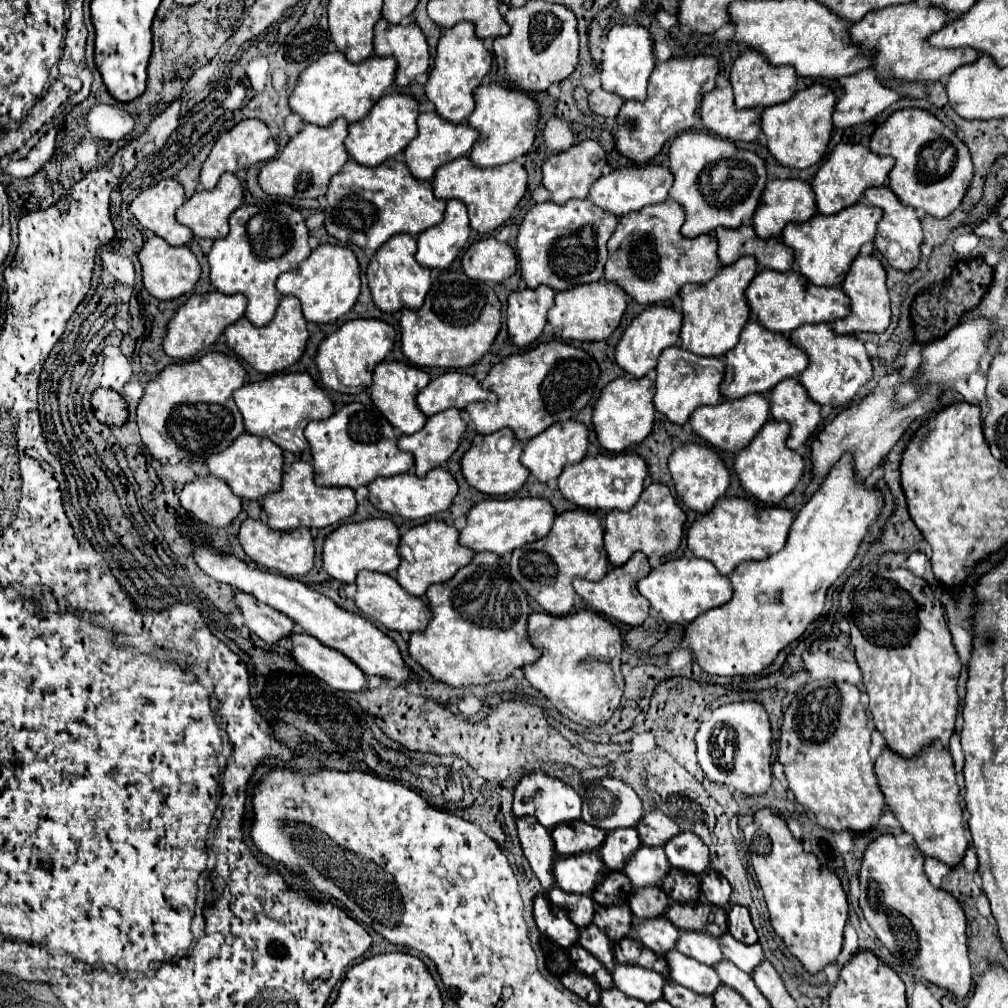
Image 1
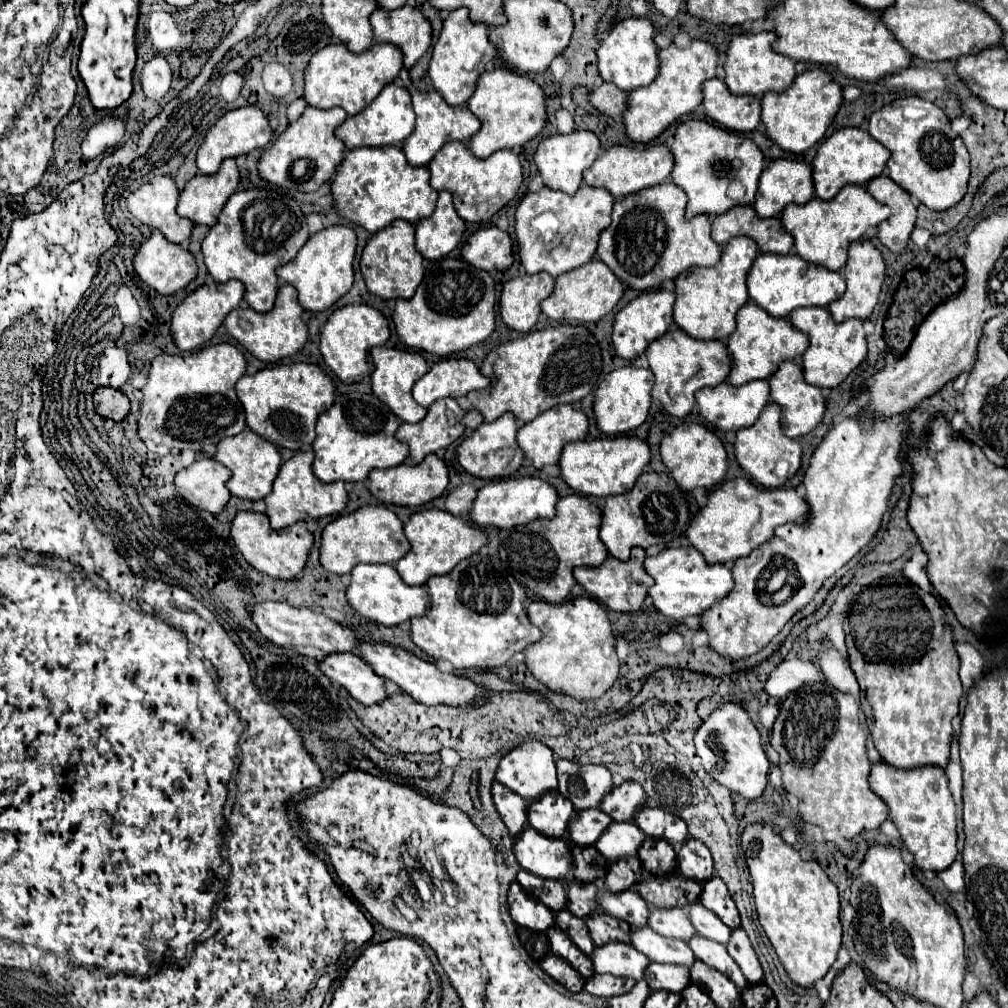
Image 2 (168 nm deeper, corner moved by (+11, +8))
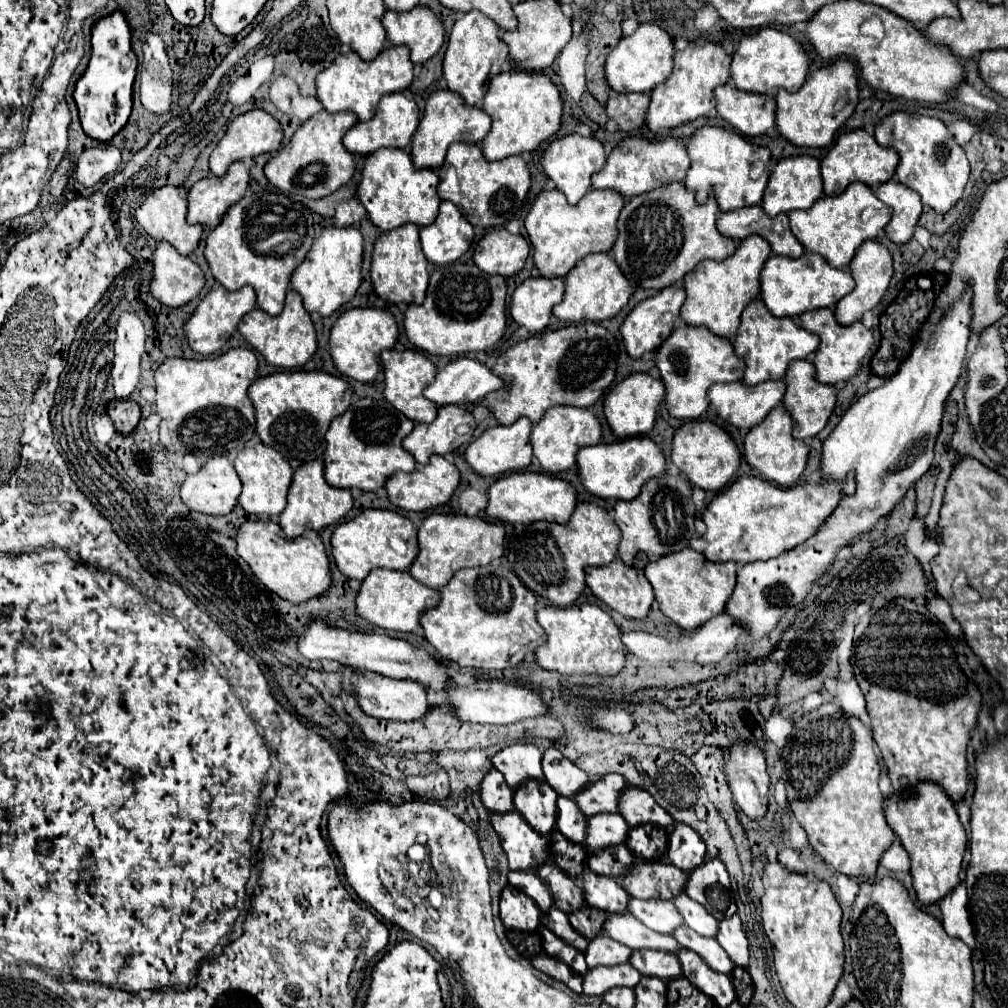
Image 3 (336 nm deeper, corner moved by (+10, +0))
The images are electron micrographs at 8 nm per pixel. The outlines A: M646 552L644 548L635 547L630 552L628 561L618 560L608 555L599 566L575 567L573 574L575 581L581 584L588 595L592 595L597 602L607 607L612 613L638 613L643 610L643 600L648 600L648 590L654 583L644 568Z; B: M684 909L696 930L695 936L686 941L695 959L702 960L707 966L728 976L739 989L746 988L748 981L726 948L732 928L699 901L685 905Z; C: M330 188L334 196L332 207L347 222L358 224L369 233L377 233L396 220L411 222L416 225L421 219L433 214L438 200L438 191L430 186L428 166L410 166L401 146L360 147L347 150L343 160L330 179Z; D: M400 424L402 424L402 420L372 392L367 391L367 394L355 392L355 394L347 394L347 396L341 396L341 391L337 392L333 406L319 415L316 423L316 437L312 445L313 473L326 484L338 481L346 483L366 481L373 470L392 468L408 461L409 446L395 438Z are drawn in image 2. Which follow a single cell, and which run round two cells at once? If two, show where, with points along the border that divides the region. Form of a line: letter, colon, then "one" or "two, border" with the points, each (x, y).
A: one
B: two, border (696, 934), (698, 933), (725, 945)
C: one
D: one

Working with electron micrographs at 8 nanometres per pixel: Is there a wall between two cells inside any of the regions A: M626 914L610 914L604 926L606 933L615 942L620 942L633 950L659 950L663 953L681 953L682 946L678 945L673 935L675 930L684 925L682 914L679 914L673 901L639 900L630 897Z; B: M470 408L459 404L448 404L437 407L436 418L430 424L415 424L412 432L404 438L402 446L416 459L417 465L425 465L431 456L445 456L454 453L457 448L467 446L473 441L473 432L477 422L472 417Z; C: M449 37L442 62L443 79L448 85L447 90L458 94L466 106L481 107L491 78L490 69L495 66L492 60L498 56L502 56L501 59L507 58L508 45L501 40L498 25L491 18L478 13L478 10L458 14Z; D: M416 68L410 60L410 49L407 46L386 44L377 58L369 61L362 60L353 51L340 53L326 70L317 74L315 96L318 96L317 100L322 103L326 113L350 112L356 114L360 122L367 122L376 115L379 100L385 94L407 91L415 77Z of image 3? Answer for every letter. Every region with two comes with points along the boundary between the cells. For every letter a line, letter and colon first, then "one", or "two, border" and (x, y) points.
A: two, border (628, 911), (655, 931), (672, 935)
B: one
C: one
D: one

